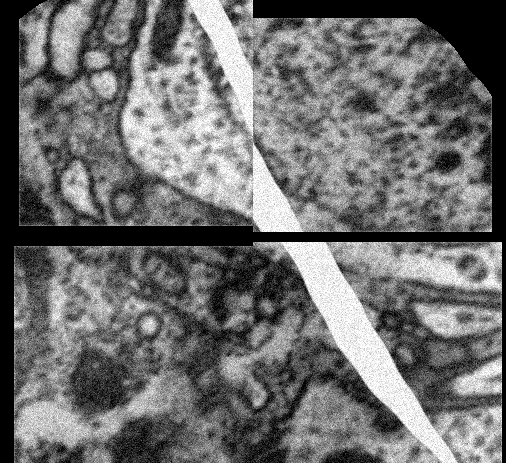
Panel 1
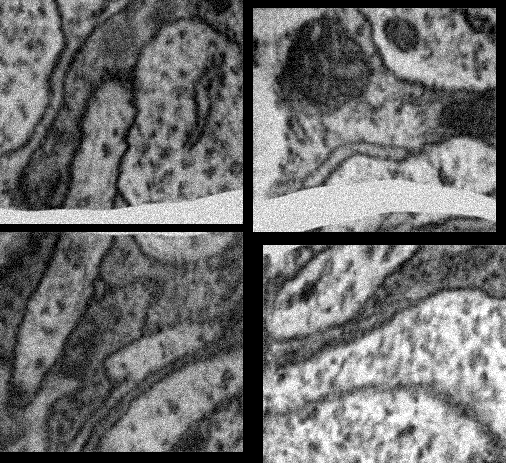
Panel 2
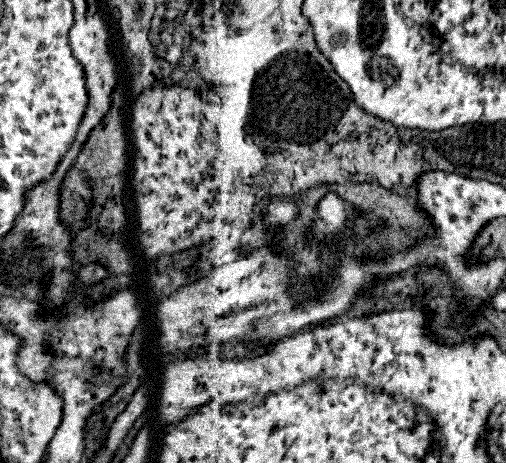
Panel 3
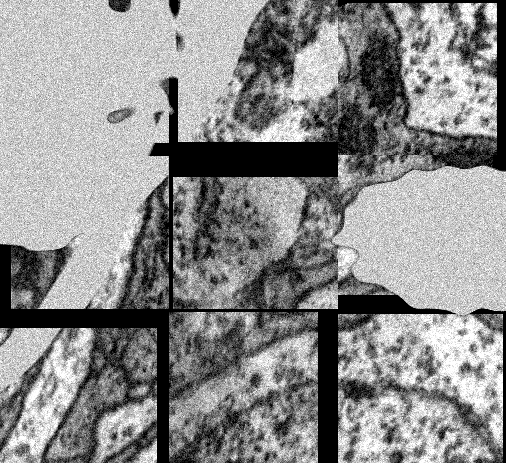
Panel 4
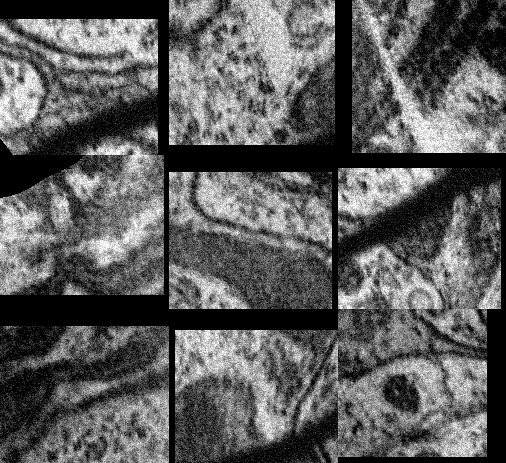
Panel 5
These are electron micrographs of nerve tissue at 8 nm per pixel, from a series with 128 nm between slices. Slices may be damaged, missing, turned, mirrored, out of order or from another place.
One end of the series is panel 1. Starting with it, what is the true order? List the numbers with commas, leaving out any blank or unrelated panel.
1, 4, 2, 3, 5

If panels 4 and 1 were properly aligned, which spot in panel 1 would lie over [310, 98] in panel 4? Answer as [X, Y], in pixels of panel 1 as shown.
[88, 413]

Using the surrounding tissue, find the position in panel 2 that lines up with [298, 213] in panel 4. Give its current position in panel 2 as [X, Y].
[274, 133]

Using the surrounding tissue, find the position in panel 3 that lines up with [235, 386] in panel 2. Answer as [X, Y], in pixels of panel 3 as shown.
[195, 388]

